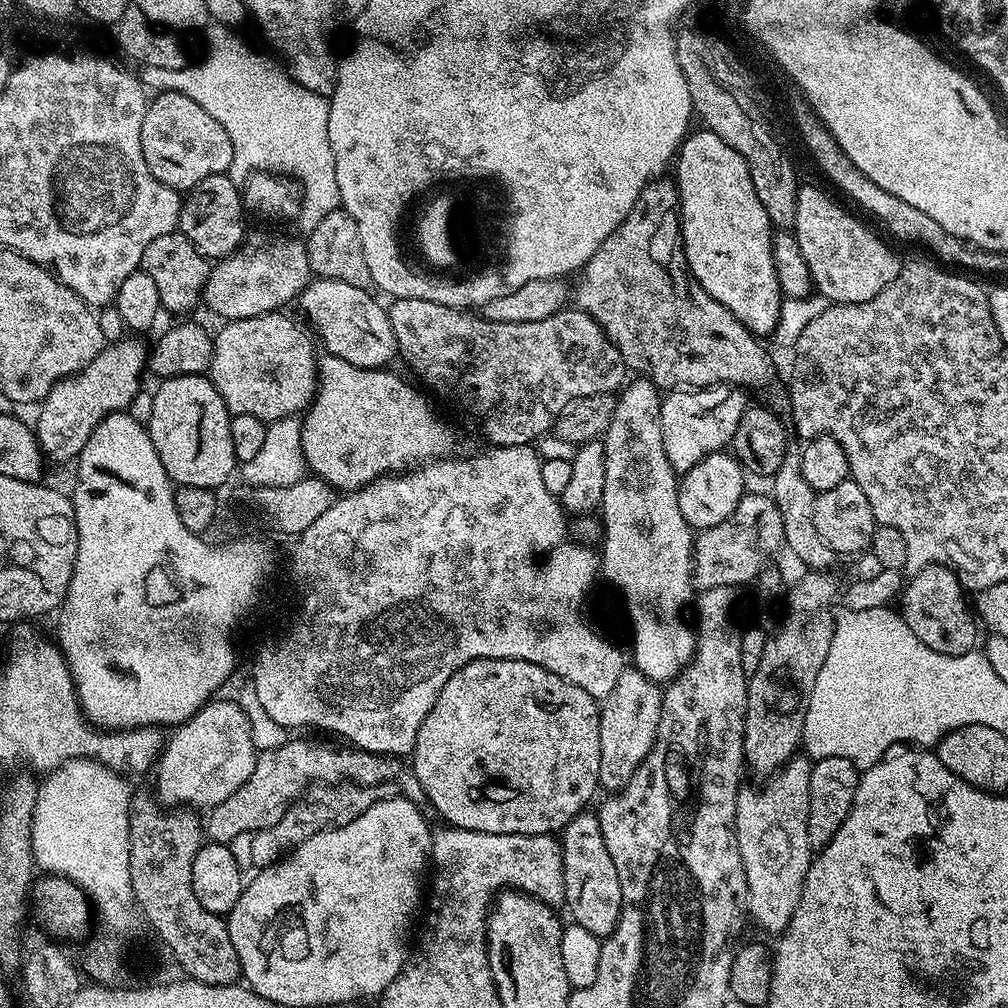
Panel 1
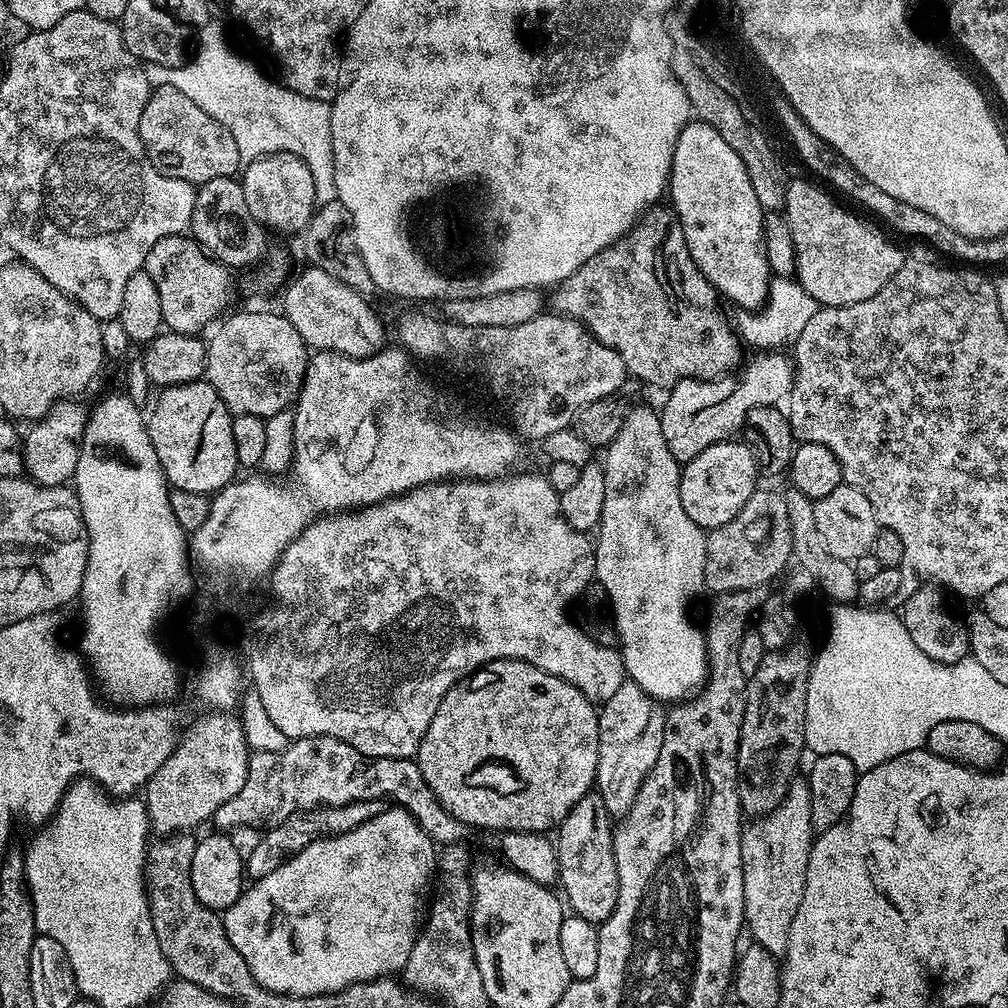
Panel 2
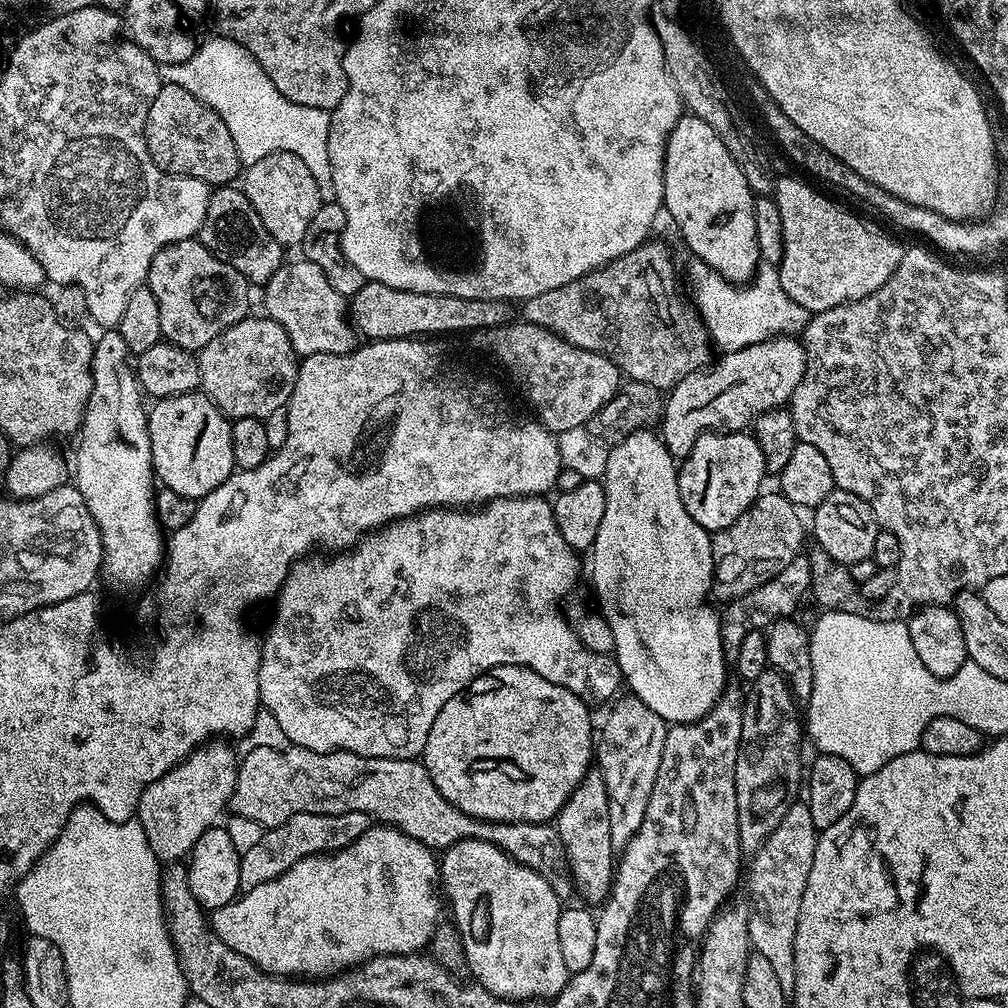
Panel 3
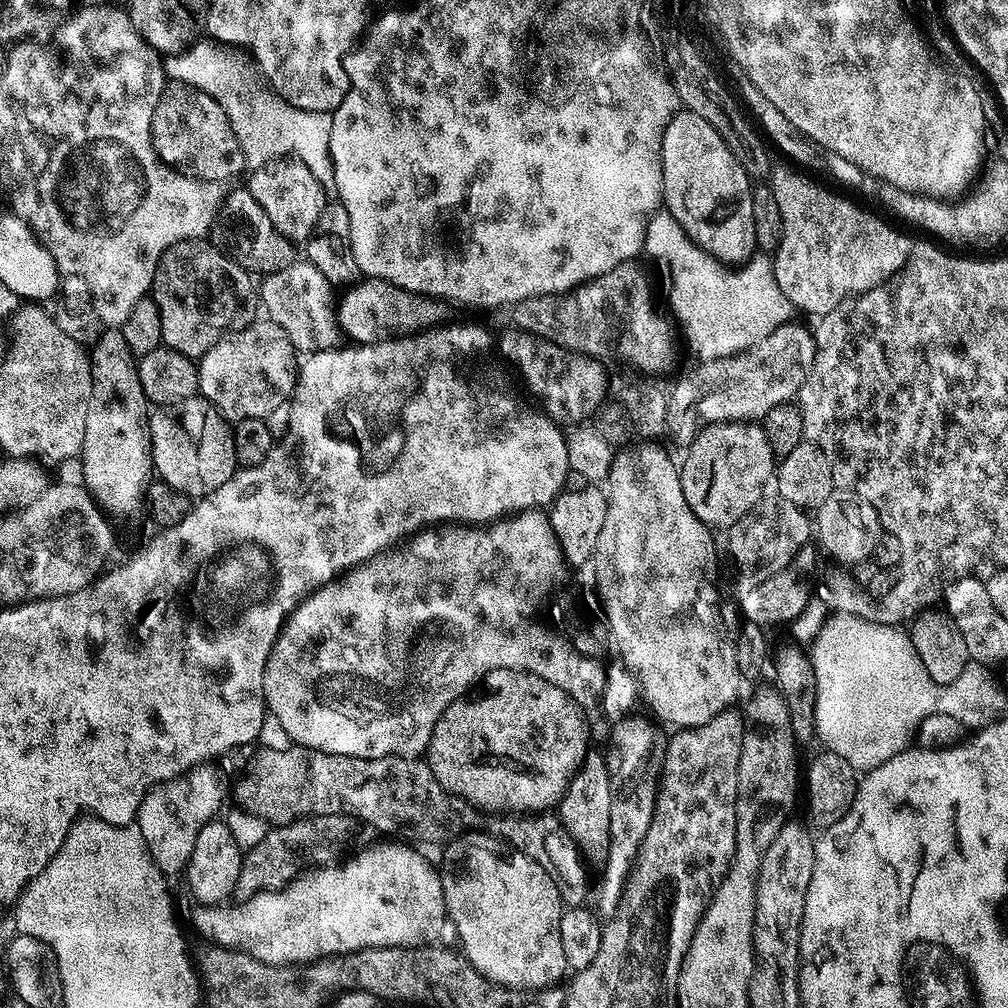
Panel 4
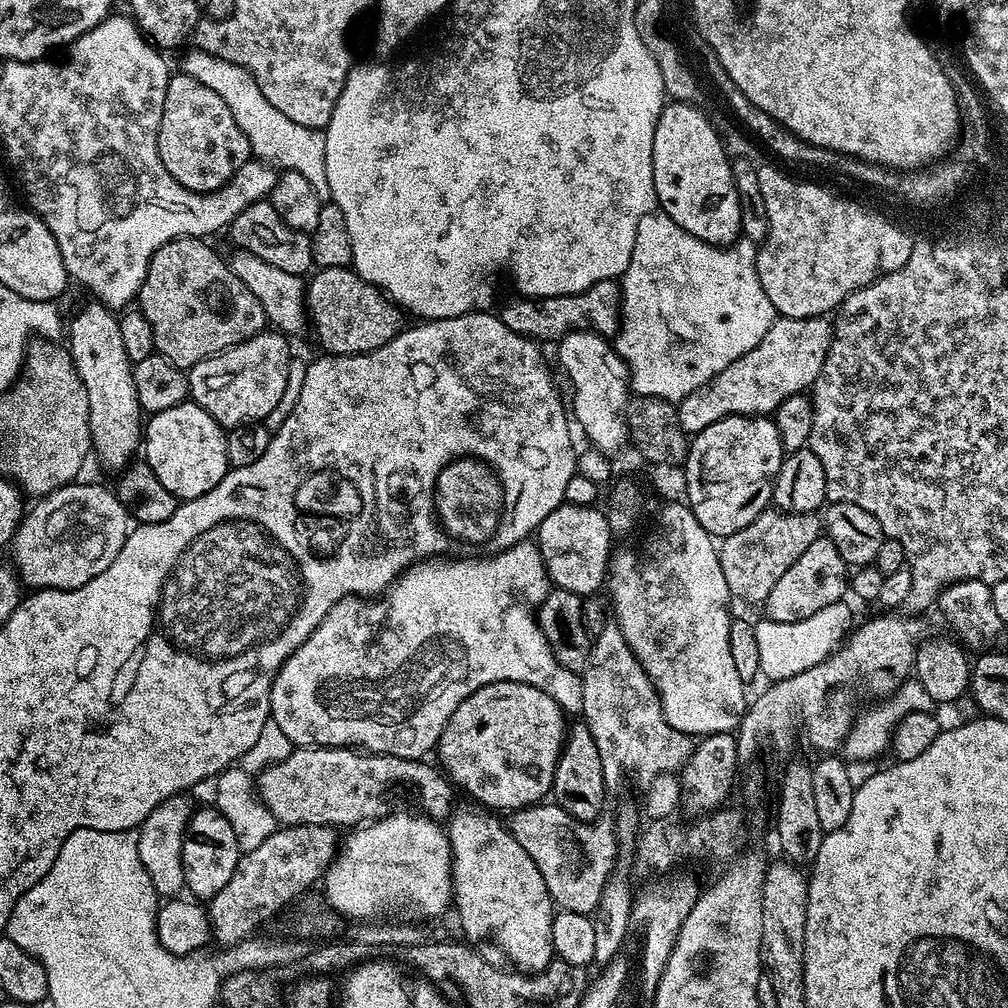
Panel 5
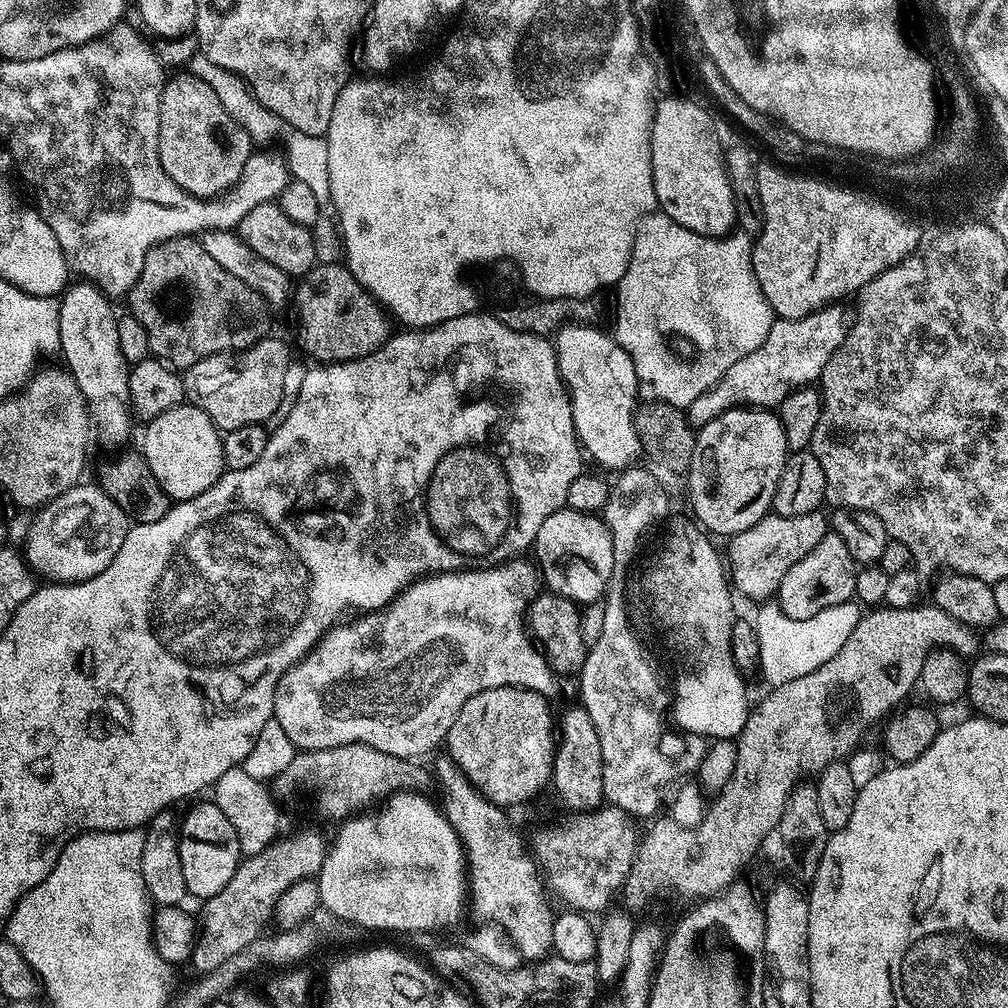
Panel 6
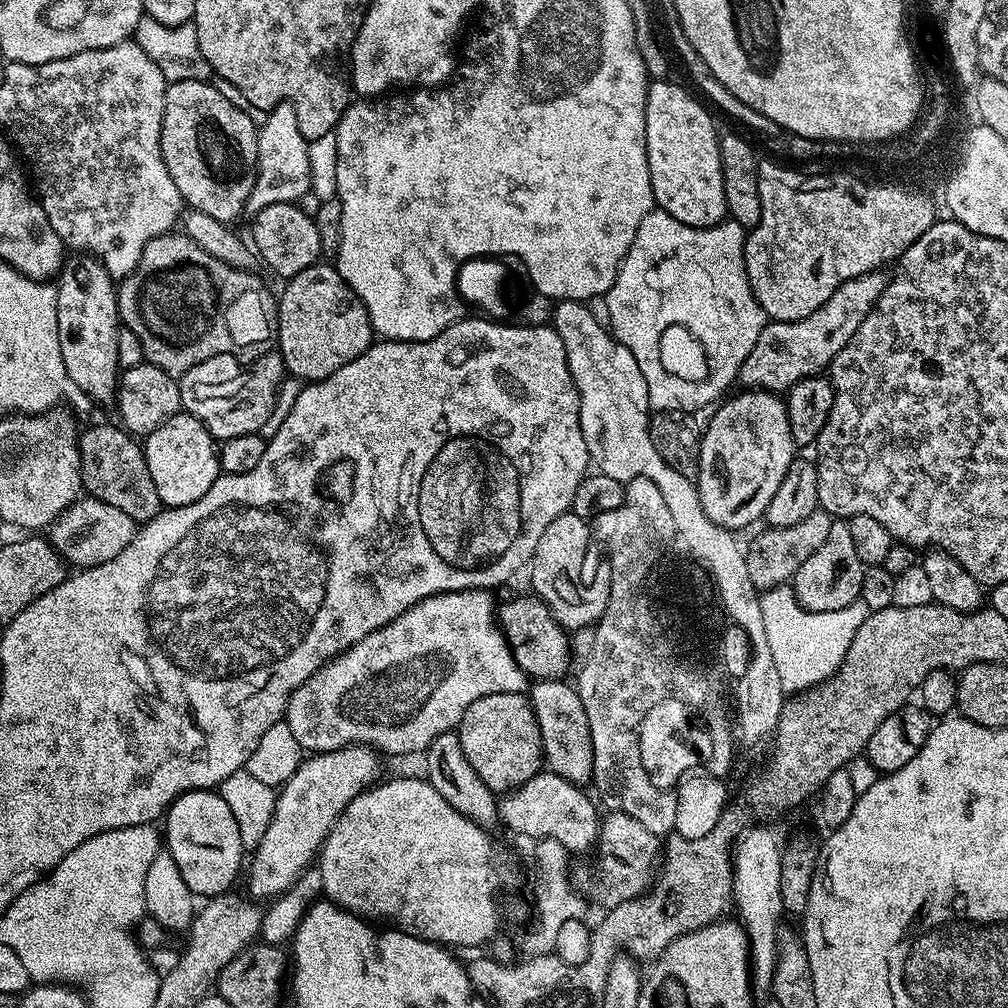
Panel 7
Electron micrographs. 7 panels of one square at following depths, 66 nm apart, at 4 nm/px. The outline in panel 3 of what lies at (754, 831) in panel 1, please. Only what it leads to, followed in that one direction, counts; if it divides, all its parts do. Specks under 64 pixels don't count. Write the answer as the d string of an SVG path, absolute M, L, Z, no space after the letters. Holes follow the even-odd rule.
M794 803L786 818L778 822L778 830L762 842L756 855L751 857L749 864L752 865L746 868L746 884L748 880L748 892L752 895L751 911L748 913L748 943L773 964L785 994L794 990L794 938L802 910L802 894L806 894L806 878L810 878L810 866L814 866L817 835L807 803Z

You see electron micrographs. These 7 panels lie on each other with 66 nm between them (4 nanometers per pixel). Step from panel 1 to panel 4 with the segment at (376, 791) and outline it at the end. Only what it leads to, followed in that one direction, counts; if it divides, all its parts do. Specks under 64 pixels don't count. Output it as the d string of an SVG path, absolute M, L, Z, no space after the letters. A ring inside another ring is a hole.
M342 815L313 816L307 820L296 820L292 824L269 827L266 838L262 838L258 846L243 853L234 891L235 899L243 902L262 892L276 892L305 870L339 861L340 851L352 840L352 827L352 817Z

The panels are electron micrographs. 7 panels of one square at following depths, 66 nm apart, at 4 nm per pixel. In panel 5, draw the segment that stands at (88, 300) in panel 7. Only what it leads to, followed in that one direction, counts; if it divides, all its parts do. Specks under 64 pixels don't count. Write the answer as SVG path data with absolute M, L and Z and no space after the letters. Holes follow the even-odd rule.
M99 302L91 303L82 305L76 317L69 324L67 321L66 347L90 402L92 452L106 467L123 470L142 444L142 409L134 390L133 363L122 343L119 319L113 309Z

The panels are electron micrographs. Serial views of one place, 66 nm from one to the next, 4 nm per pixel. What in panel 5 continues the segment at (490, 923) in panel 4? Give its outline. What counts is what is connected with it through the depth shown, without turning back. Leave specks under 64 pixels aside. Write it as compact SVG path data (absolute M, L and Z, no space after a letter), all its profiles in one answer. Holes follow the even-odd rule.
M457 807L446 824L452 843L454 912L460 915L460 928L472 942L493 936L519 971L540 972L554 959L550 890L534 858L514 842L507 823L491 811L471 807Z

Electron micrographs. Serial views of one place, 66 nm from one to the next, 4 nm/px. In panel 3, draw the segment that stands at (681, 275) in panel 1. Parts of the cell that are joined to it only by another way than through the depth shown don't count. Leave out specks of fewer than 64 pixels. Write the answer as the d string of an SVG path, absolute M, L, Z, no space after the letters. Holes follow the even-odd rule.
M645 242L630 250L630 254L611 260L574 282L566 282L566 286L546 290L546 294L534 294L534 298L523 301L523 323L548 328L574 346L610 358L628 380L646 382L661 390L672 389L679 380L701 371L709 363L710 344L699 315L691 307L684 308L676 293L676 280L672 277L667 250L652 243Z

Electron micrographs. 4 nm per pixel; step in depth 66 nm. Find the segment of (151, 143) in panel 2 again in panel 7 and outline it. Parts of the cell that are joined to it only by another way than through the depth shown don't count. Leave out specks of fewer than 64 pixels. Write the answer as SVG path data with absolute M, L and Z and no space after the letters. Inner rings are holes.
M208 80L174 81L164 89L164 117L162 118L162 158L174 186L178 186L181 201L189 209L210 214L218 222L231 225L240 215L245 215L248 199L256 189L256 159L258 158L257 121L248 117L222 94L215 83Z

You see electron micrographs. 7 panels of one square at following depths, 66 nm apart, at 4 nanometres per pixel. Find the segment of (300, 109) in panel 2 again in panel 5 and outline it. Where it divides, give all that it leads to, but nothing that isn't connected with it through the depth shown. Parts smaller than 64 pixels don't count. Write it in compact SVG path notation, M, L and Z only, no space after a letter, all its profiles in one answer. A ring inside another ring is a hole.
M193 50L184 56L182 72L183 75L198 78L202 86L210 86L210 90L214 90L214 94L218 94L218 98L230 106L230 114L234 114L234 122L238 122L242 134L246 134L251 155L255 159L302 174L322 202L331 201L330 186L326 182L323 131L298 126L298 122L290 122L282 110L274 110L274 106L266 102L266 94L262 94L258 82L254 82L252 75L234 62L226 62L209 52Z

